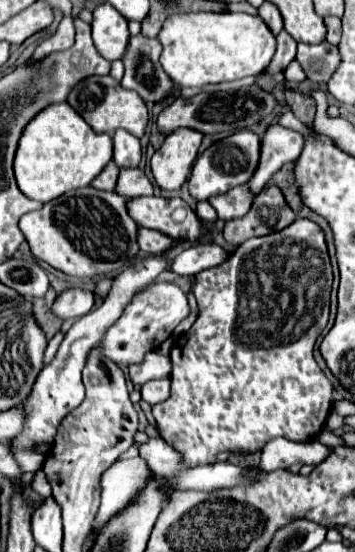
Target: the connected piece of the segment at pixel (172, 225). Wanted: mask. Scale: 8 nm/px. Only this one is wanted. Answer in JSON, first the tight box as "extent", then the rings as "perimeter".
{"extent":[125,197,203,243],"perimeter":[[[133,197],[125,201],[129,217],[139,227],[157,229],[173,239],[195,243],[203,231],[195,211],[183,199],[165,197]]]}

